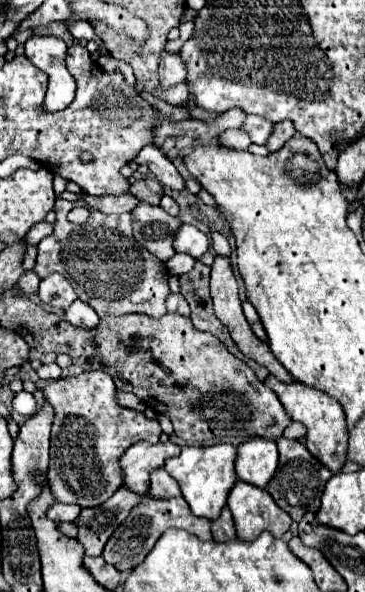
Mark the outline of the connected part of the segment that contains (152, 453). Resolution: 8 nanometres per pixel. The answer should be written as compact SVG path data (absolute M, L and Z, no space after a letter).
M172 441L166 443L136 443L132 445L122 457L120 467L124 471L124 485L140 495L148 493L150 489L150 473L164 465L164 459L180 455L180 447Z

